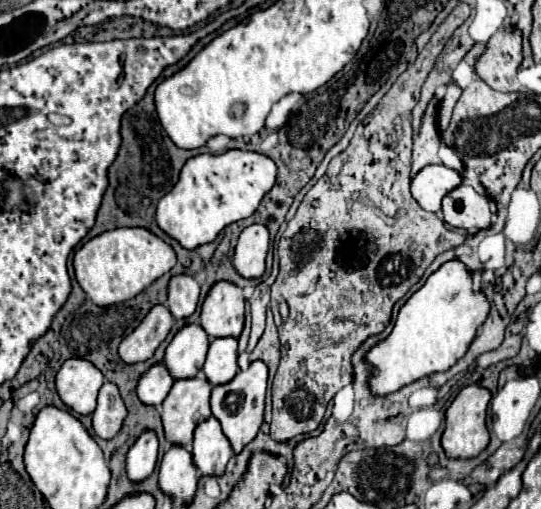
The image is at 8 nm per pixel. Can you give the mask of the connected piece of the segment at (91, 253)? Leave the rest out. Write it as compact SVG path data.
M113 229L75 251L75 275L87 297L99 307L111 307L133 299L153 281L173 269L177 257L173 249L147 229Z

